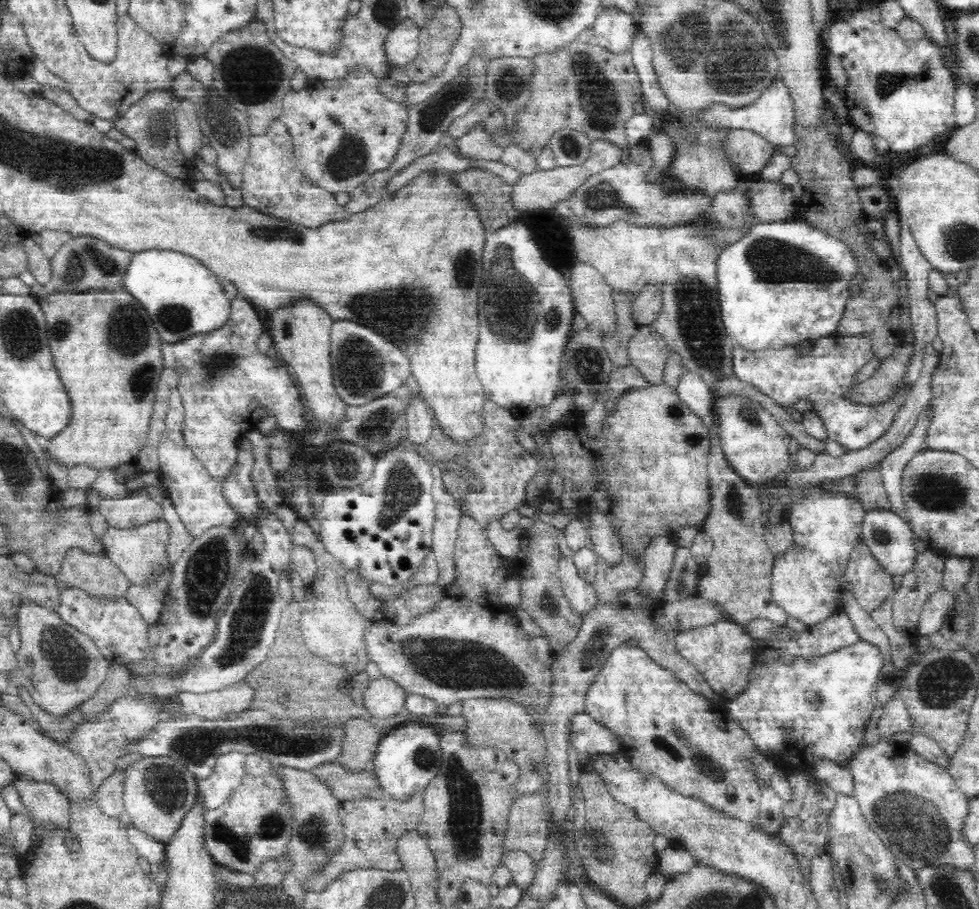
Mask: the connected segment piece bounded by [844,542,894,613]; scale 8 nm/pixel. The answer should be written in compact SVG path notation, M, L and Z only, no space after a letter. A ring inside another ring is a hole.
M862 542L861 547L853 548L850 566L844 578L846 590L856 595L859 606L866 612L874 611L889 594L893 594L893 578L873 557L870 549Z

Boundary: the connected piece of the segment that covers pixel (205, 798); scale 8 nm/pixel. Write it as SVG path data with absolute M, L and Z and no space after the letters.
M240 751L218 754L208 776L196 777L197 802L202 812L219 809L240 784L247 755Z

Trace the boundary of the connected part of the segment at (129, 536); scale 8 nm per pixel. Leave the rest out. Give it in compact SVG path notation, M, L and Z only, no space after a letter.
M162 518L133 529L109 527L102 544L105 554L113 555L116 563L120 563L122 573L134 583L144 583L147 561L154 563L162 557L167 536L167 523Z

